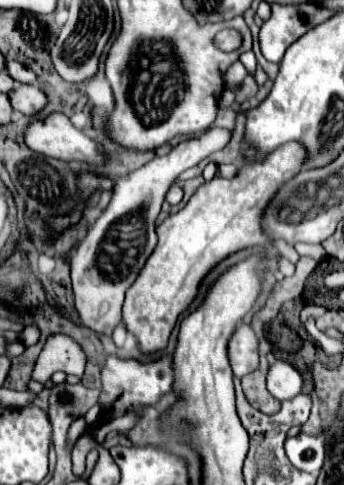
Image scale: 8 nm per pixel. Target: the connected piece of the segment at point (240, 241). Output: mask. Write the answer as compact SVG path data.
M287 142L267 162L259 166L243 166L233 180L213 178L205 182L187 202L183 210L171 214L157 226L157 248L147 258L133 286L127 290L123 304L123 322L135 334L143 352L163 350L179 314L191 304L201 278L229 254L247 248L263 246L259 230L259 214L267 206L267 198L279 190L287 178L293 178L303 168L303 146Z

